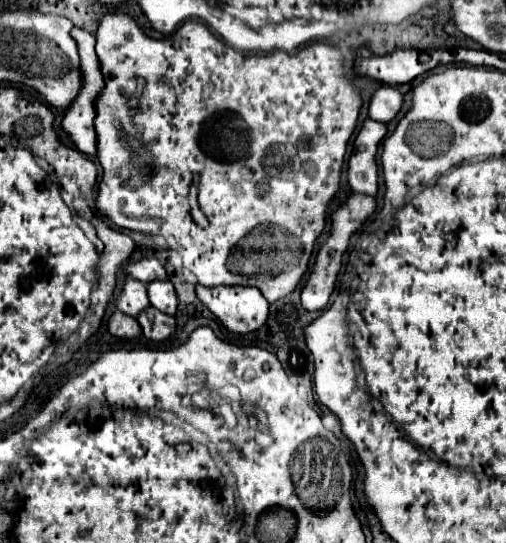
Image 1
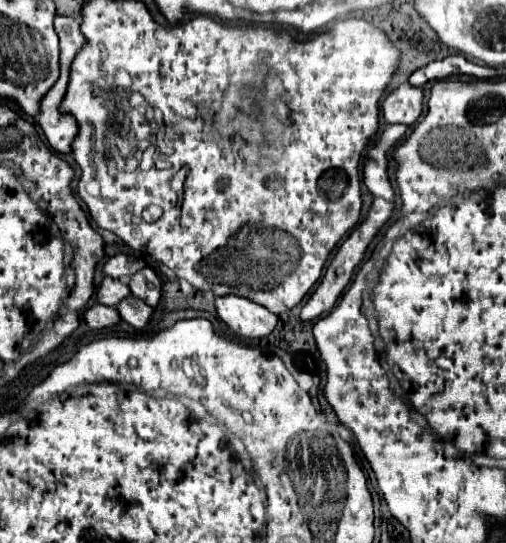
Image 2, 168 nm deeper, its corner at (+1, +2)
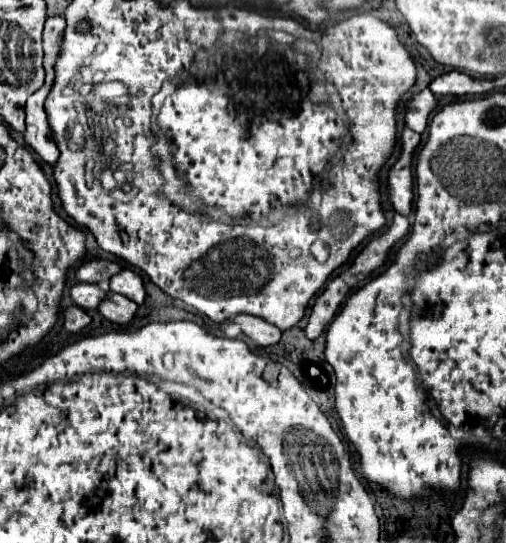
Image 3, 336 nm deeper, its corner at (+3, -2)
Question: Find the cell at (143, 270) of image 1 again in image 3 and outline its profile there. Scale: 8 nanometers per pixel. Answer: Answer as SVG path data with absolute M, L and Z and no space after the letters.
M90 260L86 264L82 264L76 270L76 278L80 282L90 282L90 284L100 284L100 282L108 282L122 266L116 262L108 262L108 260Z

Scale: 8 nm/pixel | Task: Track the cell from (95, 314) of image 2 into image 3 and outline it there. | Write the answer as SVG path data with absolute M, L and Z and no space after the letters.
M68 306L62 310L62 316L64 316L64 322L62 322L62 328L66 332L78 332L82 330L84 326L90 324L90 316L78 308L78 306Z

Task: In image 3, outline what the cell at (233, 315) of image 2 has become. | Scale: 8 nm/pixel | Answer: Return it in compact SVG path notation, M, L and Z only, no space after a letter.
M238 314L238 316L234 318L234 322L240 324L242 332L244 332L252 342L256 342L256 344L262 346L262 348L266 348L266 346L274 346L274 344L280 342L282 332L280 332L276 326L268 324L266 320L258 318L258 316Z

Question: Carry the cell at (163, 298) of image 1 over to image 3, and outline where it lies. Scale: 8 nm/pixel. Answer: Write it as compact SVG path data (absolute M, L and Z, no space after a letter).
M128 268L120 270L118 274L114 274L110 278L110 290L134 300L136 304L142 304L144 298L146 298L146 290L144 290L142 278L136 272L128 270Z

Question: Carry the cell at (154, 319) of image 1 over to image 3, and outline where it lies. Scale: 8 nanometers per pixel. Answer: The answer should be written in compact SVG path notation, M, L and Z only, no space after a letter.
M108 292L104 296L104 302L100 302L98 306L98 312L110 320L110 322L116 322L116 324L128 324L132 318L134 318L134 312L136 312L138 304L120 296L120 294L114 294L114 292Z

